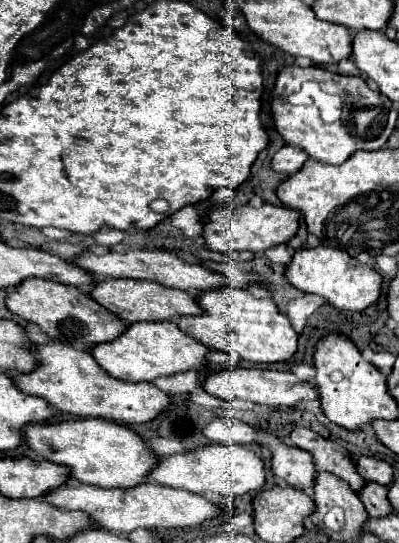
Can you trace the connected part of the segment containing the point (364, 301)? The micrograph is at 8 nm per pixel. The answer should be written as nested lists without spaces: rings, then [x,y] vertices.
[[[332,246],[296,250],[292,256],[292,262],[284,270],[284,276],[294,288],[298,288],[302,292],[318,294],[318,296],[326,298],[328,304],[332,304],[334,308],[340,308],[340,310],[368,308],[372,302],[378,300],[380,286],[382,286],[382,276],[374,268],[358,262],[348,252],[344,252],[340,248],[332,248]]]

